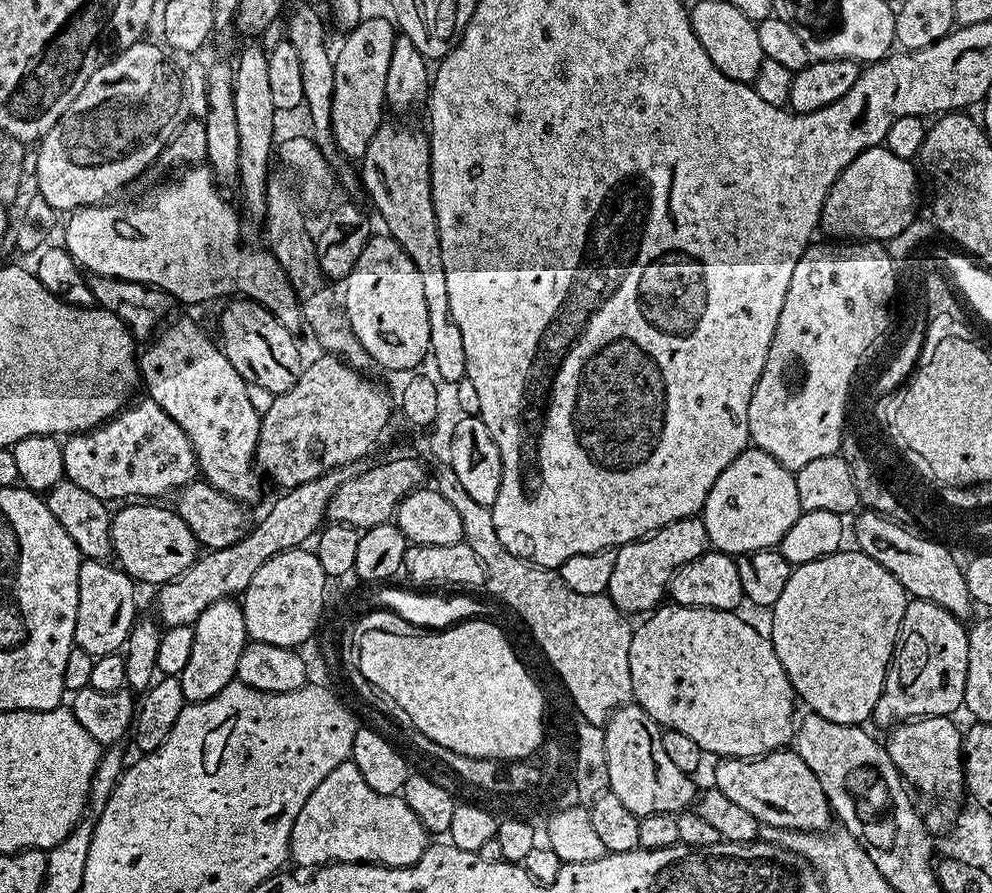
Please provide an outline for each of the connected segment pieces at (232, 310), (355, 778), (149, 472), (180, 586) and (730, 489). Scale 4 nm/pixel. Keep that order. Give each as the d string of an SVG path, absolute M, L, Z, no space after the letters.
M236 298L233 304L224 308L220 316L220 336L218 343L220 348L230 358L230 366L242 374L242 378L248 384L262 386L275 394L290 390L294 382L298 382L302 371L302 359L300 360L300 348L296 345L297 337L274 318L260 304L255 304L247 298Z
M351 762L334 766L322 782L306 798L306 806L298 810L298 818L292 823L292 837L288 843L290 856L307 870L315 870L326 864L383 864L385 868L405 868L417 864L422 854L430 847L430 834L418 822L418 814L406 806L403 795L378 794L378 790L370 790L366 778L362 778L362 770Z
M147 398L137 399L90 432L69 435L63 441L64 475L74 486L94 494L94 498L107 501L108 484L124 498L160 498L175 493L198 476L196 455L190 438L158 406Z
M333 470L302 486L281 491L280 497L261 518L260 525L257 528L256 525L249 527L246 535L234 542L234 546L213 548L197 555L196 561L185 572L178 574L178 578L159 585L157 592L160 593L156 596L156 608L160 611L159 623L164 626L195 624L196 619L219 600L236 598L243 594L254 579L254 574L258 574L259 568L265 562L270 562L274 554L307 545L307 540L311 541L319 533L326 518L330 498L334 498L338 486L342 486L345 479L343 471Z
M748 447L722 474L704 503L702 519L709 545L735 558L763 548L776 548L802 513L796 478L770 454Z

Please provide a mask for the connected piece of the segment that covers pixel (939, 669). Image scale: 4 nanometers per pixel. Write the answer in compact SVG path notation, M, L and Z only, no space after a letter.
M909 599L892 663L884 679L884 689L872 711L874 724L891 730L926 716L951 717L952 711L964 703L967 661L968 628L965 621L942 610L942 606L934 602Z

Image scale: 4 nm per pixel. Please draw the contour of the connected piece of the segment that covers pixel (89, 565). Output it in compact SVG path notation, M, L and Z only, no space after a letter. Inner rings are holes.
M84 560L78 570L78 614L76 615L75 647L86 650L91 656L105 656L111 652L120 652L132 629L132 623L138 619L136 612L136 588L131 576L119 567L103 560Z

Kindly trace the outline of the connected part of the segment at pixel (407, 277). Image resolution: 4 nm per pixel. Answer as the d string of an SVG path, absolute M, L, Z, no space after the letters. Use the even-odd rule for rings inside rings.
M387 234L373 235L367 246L358 254L358 262L354 262L354 270L350 270L347 280L342 284L344 309L350 318L350 326L354 334L358 334L358 342L366 350L369 361L373 365L381 364L392 372L416 370L420 363L425 363L430 346L430 318L426 314L426 297L422 291L422 282L414 262L398 246L398 242Z

